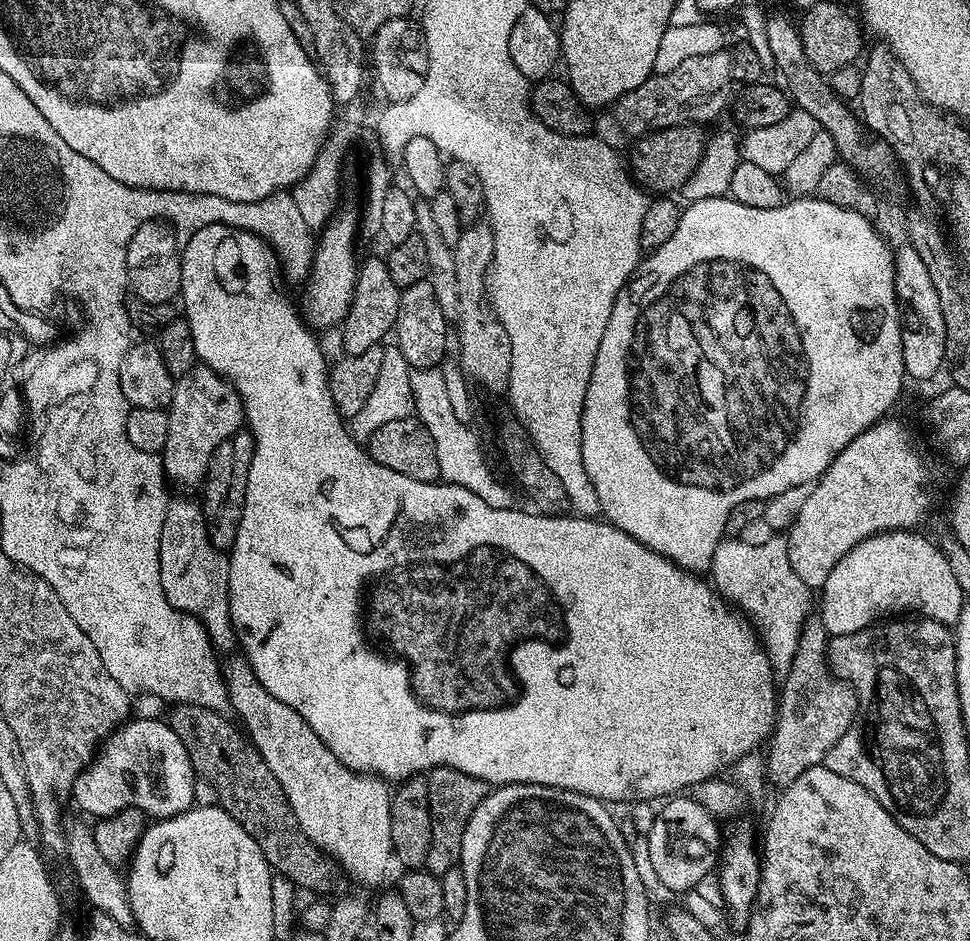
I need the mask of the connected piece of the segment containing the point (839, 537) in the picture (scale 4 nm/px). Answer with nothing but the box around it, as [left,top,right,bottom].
[786,418,932,590]

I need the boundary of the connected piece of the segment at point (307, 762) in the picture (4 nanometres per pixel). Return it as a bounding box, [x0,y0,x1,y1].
[222,654,394,888]

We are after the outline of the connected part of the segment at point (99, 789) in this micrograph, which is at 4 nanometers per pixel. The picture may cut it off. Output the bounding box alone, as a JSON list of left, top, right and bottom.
[70,718,197,820]

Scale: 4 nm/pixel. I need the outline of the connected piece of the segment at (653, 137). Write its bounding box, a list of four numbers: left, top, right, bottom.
[630,124,704,194]

